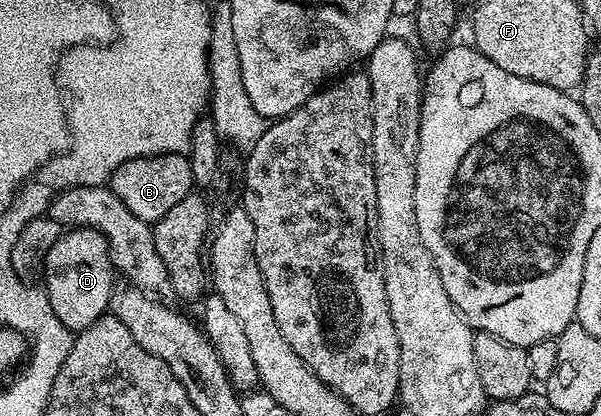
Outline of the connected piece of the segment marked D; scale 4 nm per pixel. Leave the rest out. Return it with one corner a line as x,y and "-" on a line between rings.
68,229
50,247
42,268
43,288
54,307
54,315
66,328
79,331
90,327
109,312
114,292
114,270
108,254
108,240
96,229

